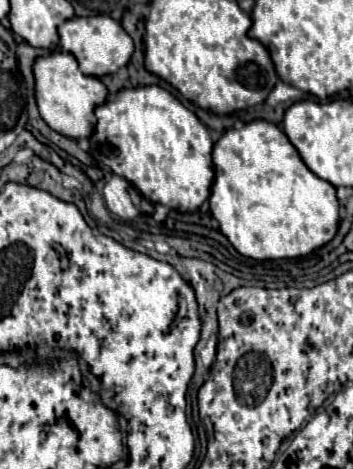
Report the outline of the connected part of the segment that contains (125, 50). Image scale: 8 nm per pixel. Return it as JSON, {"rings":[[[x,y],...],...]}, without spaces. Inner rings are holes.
{"rings":[[[75,16],[61,22],[57,30],[59,30],[63,50],[71,52],[77,58],[81,72],[87,76],[113,74],[121,66],[125,66],[133,54],[133,40],[121,28],[121,24],[109,16],[87,16],[87,18]]]}

